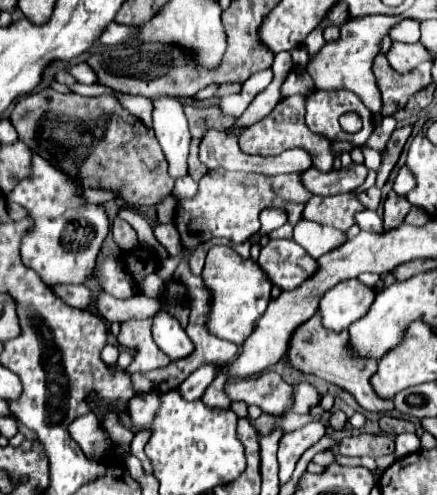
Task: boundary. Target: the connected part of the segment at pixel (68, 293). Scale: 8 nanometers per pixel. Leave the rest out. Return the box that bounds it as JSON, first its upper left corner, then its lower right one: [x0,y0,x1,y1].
[50,285,92,309]

